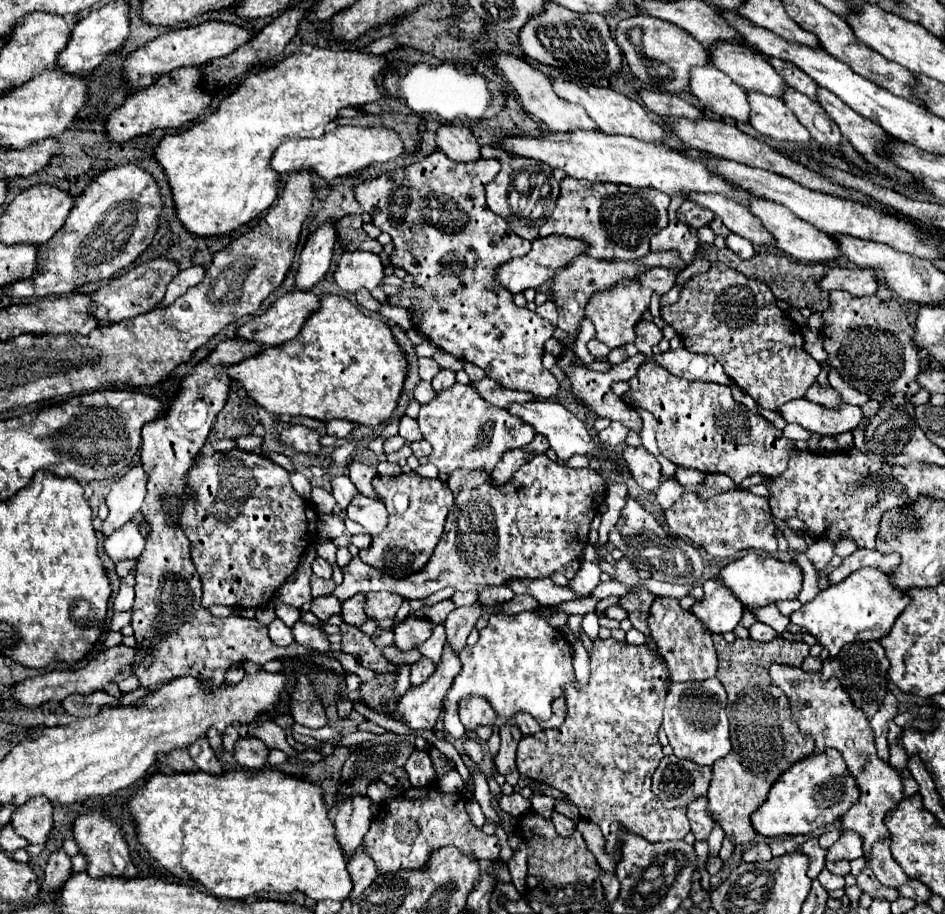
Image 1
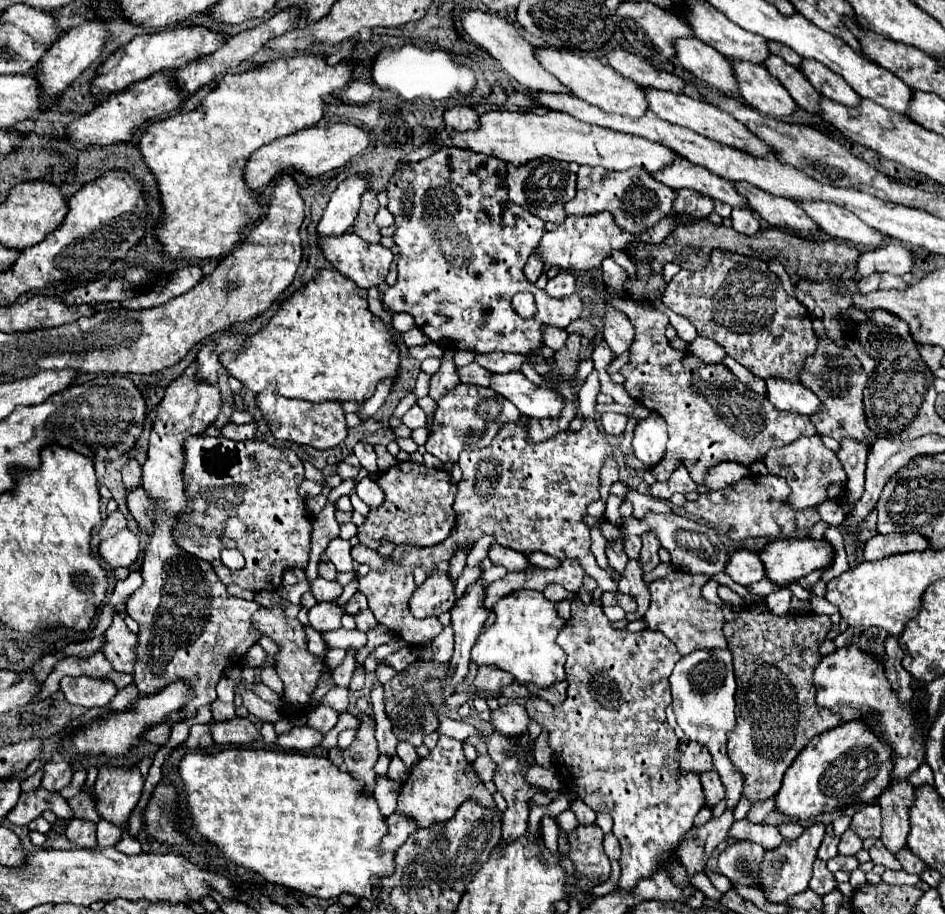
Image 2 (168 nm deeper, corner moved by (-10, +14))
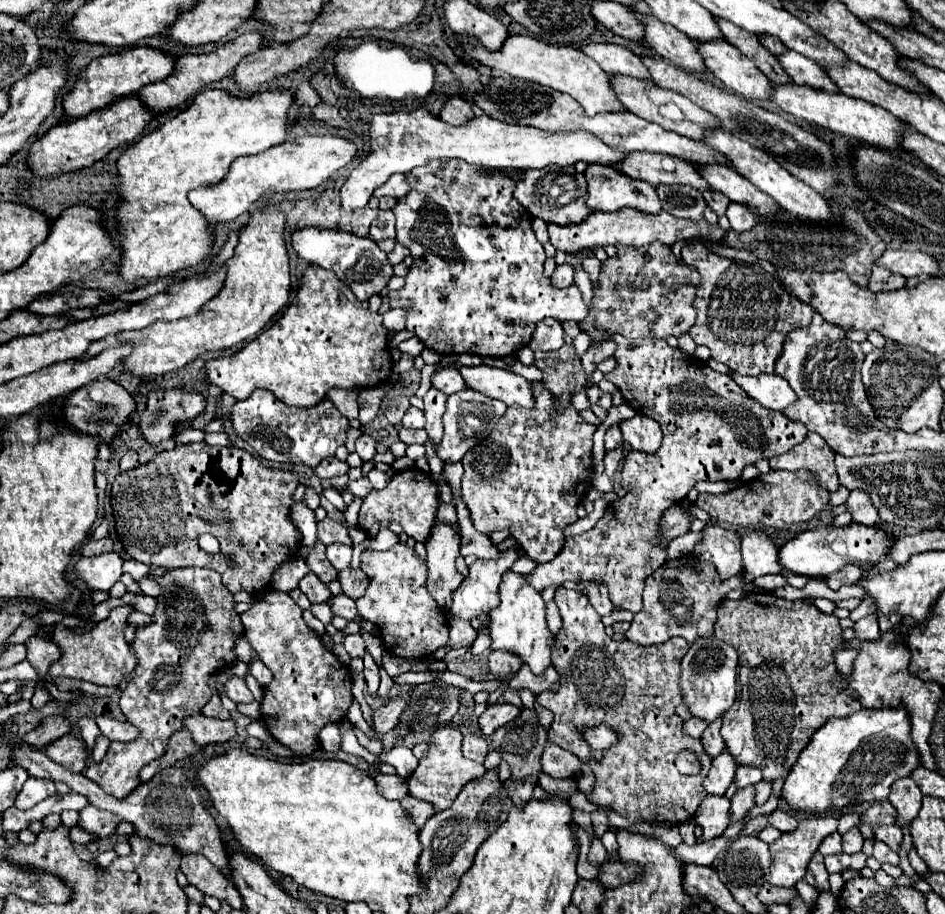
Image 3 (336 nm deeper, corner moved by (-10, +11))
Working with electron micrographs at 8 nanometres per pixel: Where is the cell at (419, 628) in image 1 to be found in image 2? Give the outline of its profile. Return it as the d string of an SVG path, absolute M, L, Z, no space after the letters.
M434 572L420 588L414 590L408 606L416 618L426 618L450 612L454 600L454 584L450 582L448 574Z

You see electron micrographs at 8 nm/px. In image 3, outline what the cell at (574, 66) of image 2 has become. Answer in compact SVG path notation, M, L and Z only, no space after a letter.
M456 35L456 41L462 45L462 49L466 51L468 57L476 59L478 63L482 63L490 69L508 73L518 79L534 81L538 85L546 85L560 93L568 93L584 107L584 111L588 115L624 109L622 103L616 99L616 93L608 83L608 75L600 69L600 65L596 61L590 61L590 57L586 57L582 51L578 51L574 47L548 45L548 43L542 43L528 35L508 35L506 41L502 43L502 49L498 49L498 51L490 51L490 49L482 47L470 35Z

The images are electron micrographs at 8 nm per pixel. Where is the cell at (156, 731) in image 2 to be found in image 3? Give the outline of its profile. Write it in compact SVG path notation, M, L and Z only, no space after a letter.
M100 715L96 717L96 723L102 731L102 735L106 735L110 741L134 741L138 737L138 729L126 721L116 721L108 715Z

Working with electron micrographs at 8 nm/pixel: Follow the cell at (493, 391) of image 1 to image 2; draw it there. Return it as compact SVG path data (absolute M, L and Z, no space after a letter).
M470 362L458 368L458 374L460 374L460 382L470 382L478 386L490 386L490 378L492 378L492 372L480 366L478 362Z

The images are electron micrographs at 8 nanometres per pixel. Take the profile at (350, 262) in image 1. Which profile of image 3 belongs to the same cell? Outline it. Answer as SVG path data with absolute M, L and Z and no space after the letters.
M304 227L292 231L292 247L298 257L312 265L320 265L322 269L330 269L336 277L348 285L360 301L370 299L380 293L382 287L388 285L394 275L392 265L386 253L368 237L354 237L354 233L342 229L322 229L322 227Z

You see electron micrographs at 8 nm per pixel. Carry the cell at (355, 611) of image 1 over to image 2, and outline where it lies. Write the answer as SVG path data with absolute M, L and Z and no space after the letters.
M356 592L350 600L348 600L348 604L346 604L346 614L360 614L362 610L366 610L368 608L368 602L366 602L366 596L362 594L362 592Z

